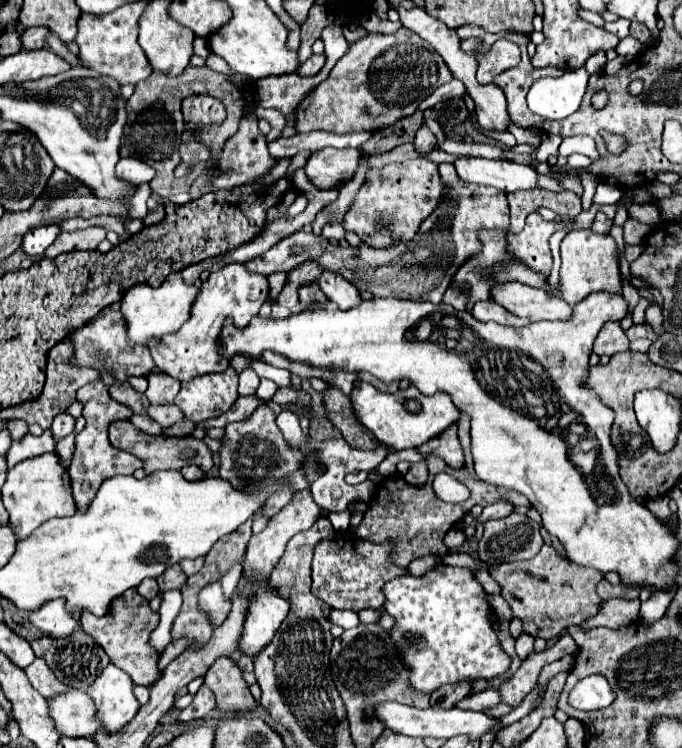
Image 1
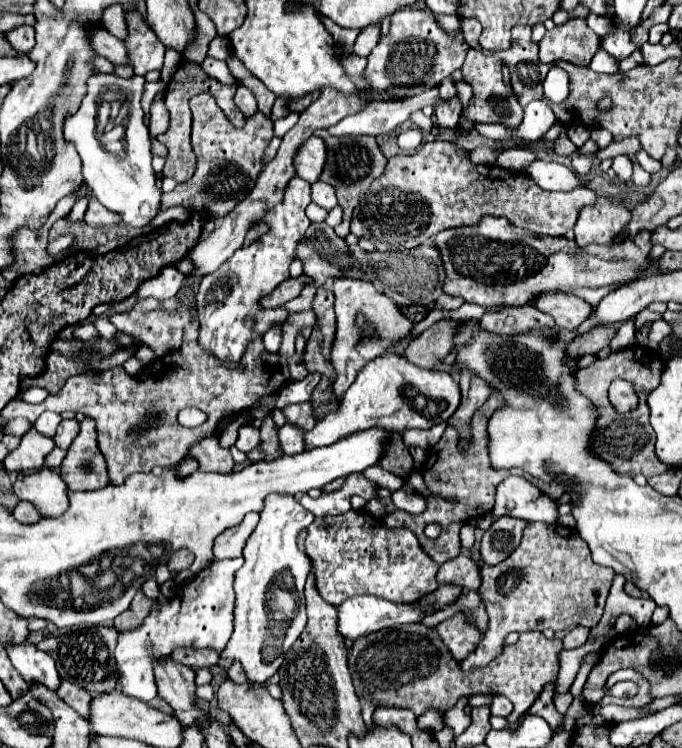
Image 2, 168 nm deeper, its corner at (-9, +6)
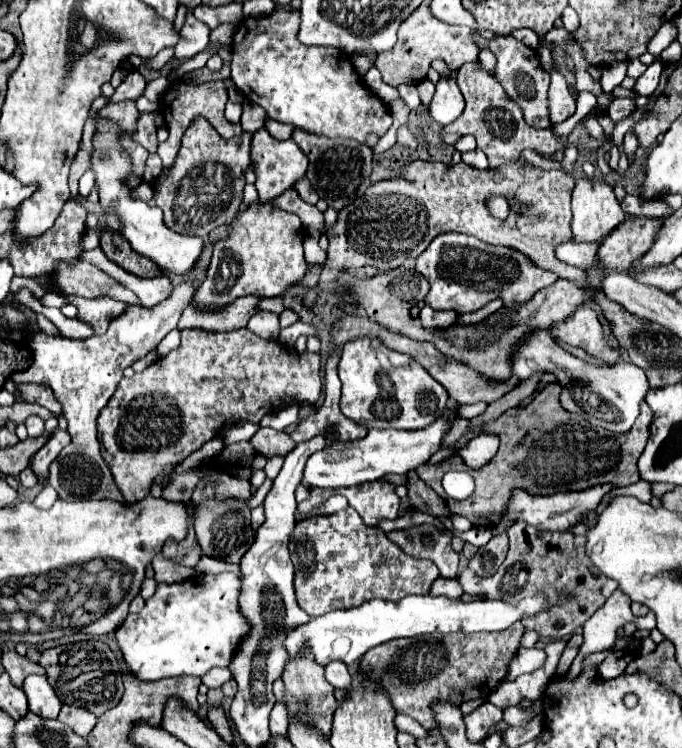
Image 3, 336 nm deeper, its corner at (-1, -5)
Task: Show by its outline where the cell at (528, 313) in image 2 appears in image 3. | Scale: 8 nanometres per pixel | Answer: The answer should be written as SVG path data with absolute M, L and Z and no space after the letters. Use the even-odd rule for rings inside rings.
M536 332L534 336L530 336L530 340L526 340L526 344L522 344L522 348L518 348L518 356L514 356L512 372L520 380L526 380L532 374L542 374L542 372L554 374L558 384L562 386L562 394L560 394L562 408L568 412L578 412L590 424L606 428L610 432L630 432L632 424L636 422L636 418L640 414L640 402L644 400L644 396L648 392L646 374L638 366L634 366L630 362L618 362L614 368L608 368L604 364L588 364L588 362L572 356L570 352L562 350L548 332ZM576 384L584 392L596 392L600 396L602 404L608 404L610 408L614 408L616 416L592 416L590 408L584 410L582 400L578 400L578 410L576 410ZM580 406L582 406L582 410L580 410Z

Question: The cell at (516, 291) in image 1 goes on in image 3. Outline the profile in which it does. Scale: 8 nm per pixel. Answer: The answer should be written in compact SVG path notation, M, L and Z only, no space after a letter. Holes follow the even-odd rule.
M580 306L576 314L566 318L566 322L558 324L554 330L550 330L552 336L562 338L566 344L586 350L586 354L602 358L604 364L614 366L620 358L618 348L612 348L602 332L602 324L596 316L596 312L588 306Z

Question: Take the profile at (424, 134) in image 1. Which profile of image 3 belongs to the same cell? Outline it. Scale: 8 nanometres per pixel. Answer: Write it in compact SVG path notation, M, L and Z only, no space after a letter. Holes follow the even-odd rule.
M450 70L448 76L440 76L434 98L430 102L430 118L440 126L454 122L464 108L464 98L456 84L458 70Z

